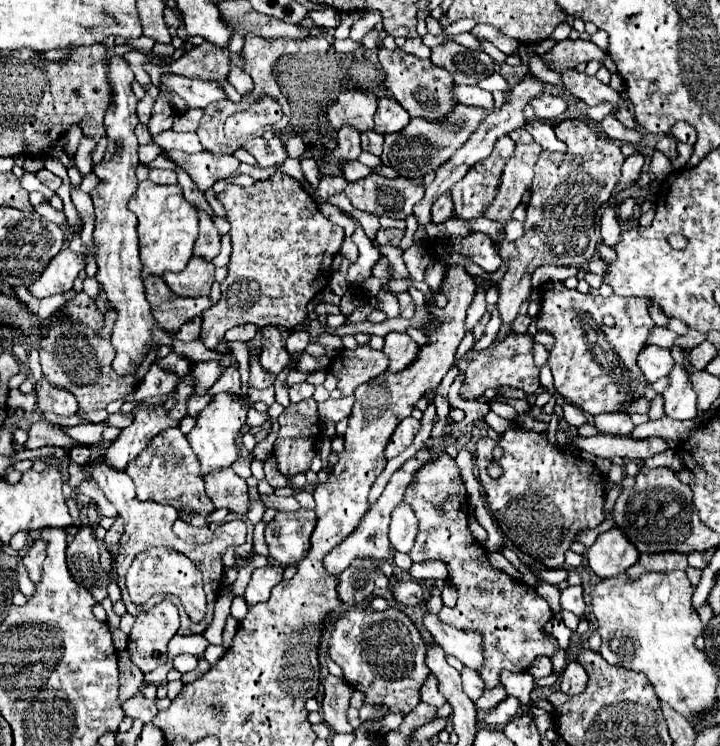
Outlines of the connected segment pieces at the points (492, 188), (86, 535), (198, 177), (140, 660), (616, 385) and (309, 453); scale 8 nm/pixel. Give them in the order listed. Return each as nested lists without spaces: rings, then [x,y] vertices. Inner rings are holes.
[[[501,136],[495,142],[493,152],[479,160],[467,176],[451,188],[451,198],[455,204],[455,216],[461,220],[473,220],[483,216],[485,208],[495,200],[497,184],[503,172],[503,166],[511,158],[515,142],[509,136]]]
[[[83,526],[67,546],[67,568],[73,580],[83,584],[97,602],[107,598],[109,572],[105,572],[99,564],[97,536],[91,526]]]
[[[167,152],[167,158],[171,158],[175,164],[179,164],[195,180],[195,184],[203,192],[207,188],[211,188],[217,180],[227,178],[239,166],[239,160],[235,156],[231,156],[231,154]]]
[[[161,600],[153,608],[135,618],[129,634],[129,658],[143,672],[155,670],[167,662],[167,644],[179,630],[177,606],[171,600]]]
[[[549,282],[541,288],[541,310],[537,326],[539,330],[547,330],[555,336],[555,348],[549,354],[551,372],[555,378],[555,390],[573,406],[581,408],[585,414],[603,414],[603,412],[617,412],[621,402],[631,402],[639,396],[643,396],[645,386],[649,382],[645,376],[641,376],[641,370],[637,366],[639,352],[647,346],[647,336],[655,328],[651,316],[649,316],[649,300],[647,298],[623,298],[623,296],[593,296],[593,294],[581,294],[577,290],[569,290],[563,286],[563,282]],[[609,314],[615,320],[615,326],[609,328],[603,324],[603,316]]]
[[[313,398],[301,400],[299,404],[291,404],[285,408],[285,412],[279,416],[279,438],[275,442],[275,458],[279,472],[285,474],[287,478],[307,472],[311,466],[311,460],[315,458],[315,444],[321,438],[321,428],[319,428],[319,418],[317,418],[317,402]]]

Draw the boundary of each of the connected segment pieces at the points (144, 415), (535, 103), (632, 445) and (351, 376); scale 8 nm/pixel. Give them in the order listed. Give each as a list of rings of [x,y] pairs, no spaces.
[[[165,368],[165,372],[171,372],[171,374],[177,376],[177,386],[175,386],[175,390],[171,392],[171,396],[175,398],[175,406],[173,406],[171,410],[167,410],[165,404],[161,404],[161,406],[157,406],[157,408],[151,408],[151,406],[135,406],[135,408],[131,410],[131,414],[133,414],[131,426],[123,428],[121,434],[117,436],[117,440],[111,442],[111,444],[105,448],[105,460],[107,460],[109,466],[119,468],[119,470],[125,470],[125,466],[127,466],[133,458],[137,458],[141,450],[147,448],[149,440],[151,440],[153,436],[157,436],[157,432],[163,432],[165,428],[177,428],[177,426],[181,424],[181,420],[185,418],[185,414],[187,414],[187,400],[189,400],[189,396],[195,396],[195,378],[193,378],[191,374],[183,374],[183,376],[181,376],[181,374],[177,374],[175,370],[169,370],[169,368]]]
[[[545,92],[539,98],[531,100],[531,106],[535,108],[535,114],[541,120],[555,120],[567,110],[567,102],[563,98],[559,98],[559,96],[549,94],[549,92]]]
[[[597,434],[591,438],[575,436],[571,444],[599,458],[623,458],[623,460],[635,460],[635,462],[643,462],[645,458],[651,458],[667,450],[663,438],[633,440],[631,436],[605,436],[605,434]]]
[[[365,344],[365,346],[357,346],[355,350],[343,348],[341,354],[333,358],[329,372],[333,376],[337,376],[337,388],[339,388],[339,392],[343,396],[351,396],[359,384],[365,384],[367,380],[383,374],[387,370],[387,364],[389,364],[389,360],[387,360],[387,356],[381,350],[373,350],[369,344]]]

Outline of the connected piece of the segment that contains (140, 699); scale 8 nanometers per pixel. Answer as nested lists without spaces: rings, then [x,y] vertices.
[[[137,692],[137,696],[131,696],[129,700],[125,700],[123,710],[125,710],[125,716],[129,716],[133,720],[141,720],[143,724],[149,724],[157,716],[155,700],[147,700],[141,692]]]

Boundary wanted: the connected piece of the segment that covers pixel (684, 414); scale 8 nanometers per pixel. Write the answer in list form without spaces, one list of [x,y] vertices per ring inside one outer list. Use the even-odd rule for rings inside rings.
[[[677,346],[669,350],[675,361],[675,368],[669,374],[671,384],[663,392],[663,400],[665,400],[663,410],[671,420],[691,420],[697,414],[695,408],[697,396],[689,384],[689,374],[685,370],[685,353]]]

